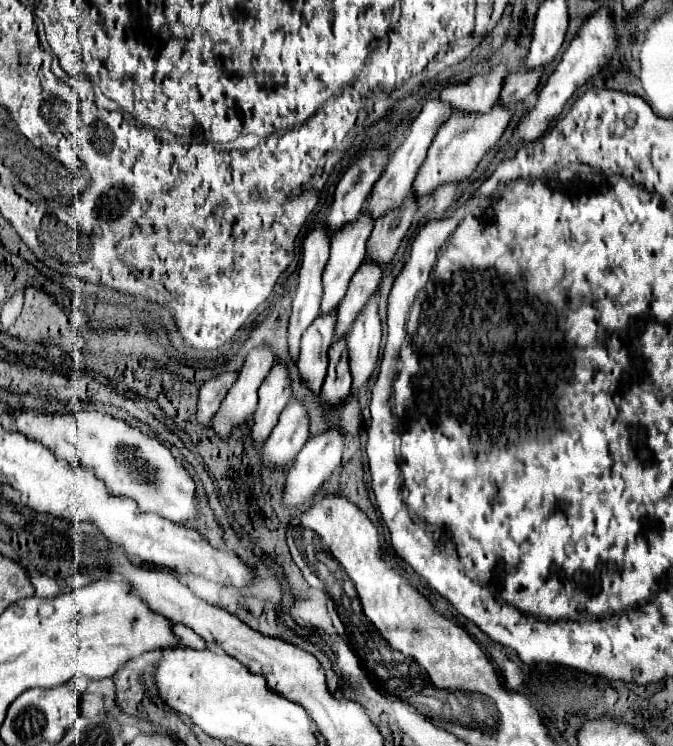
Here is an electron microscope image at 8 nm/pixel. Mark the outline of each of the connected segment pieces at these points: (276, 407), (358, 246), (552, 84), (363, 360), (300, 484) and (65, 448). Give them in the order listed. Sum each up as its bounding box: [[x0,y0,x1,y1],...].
[[251,362,291,448],[321,212,373,316],[517,8,617,142],[347,290,381,394],[283,426,343,508],[13,410,197,524]]

